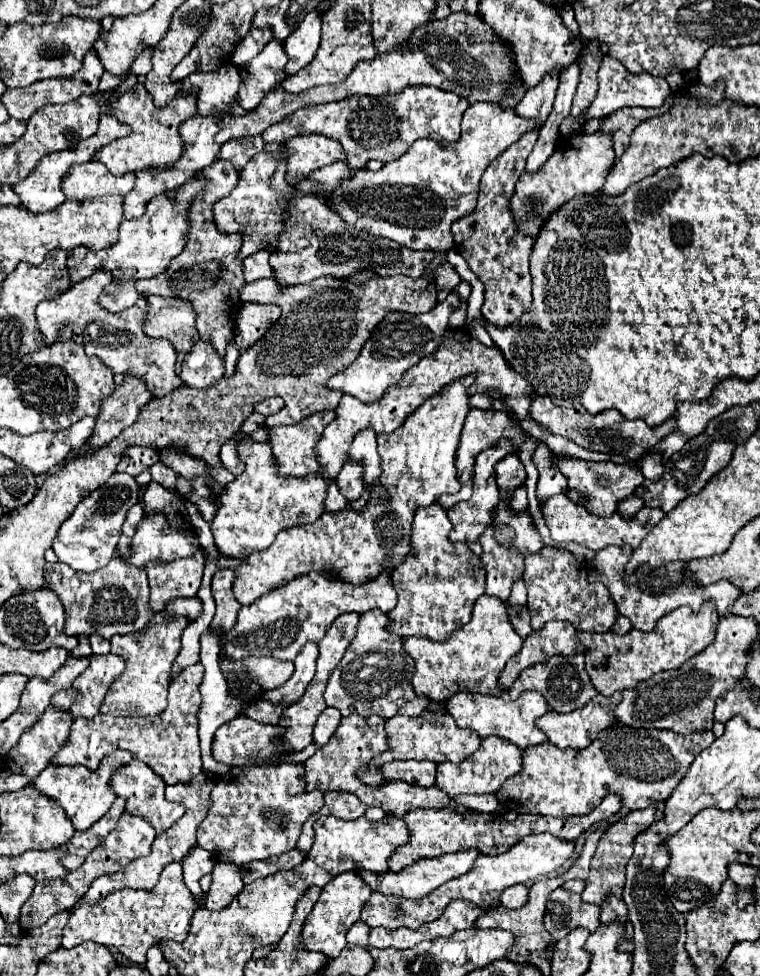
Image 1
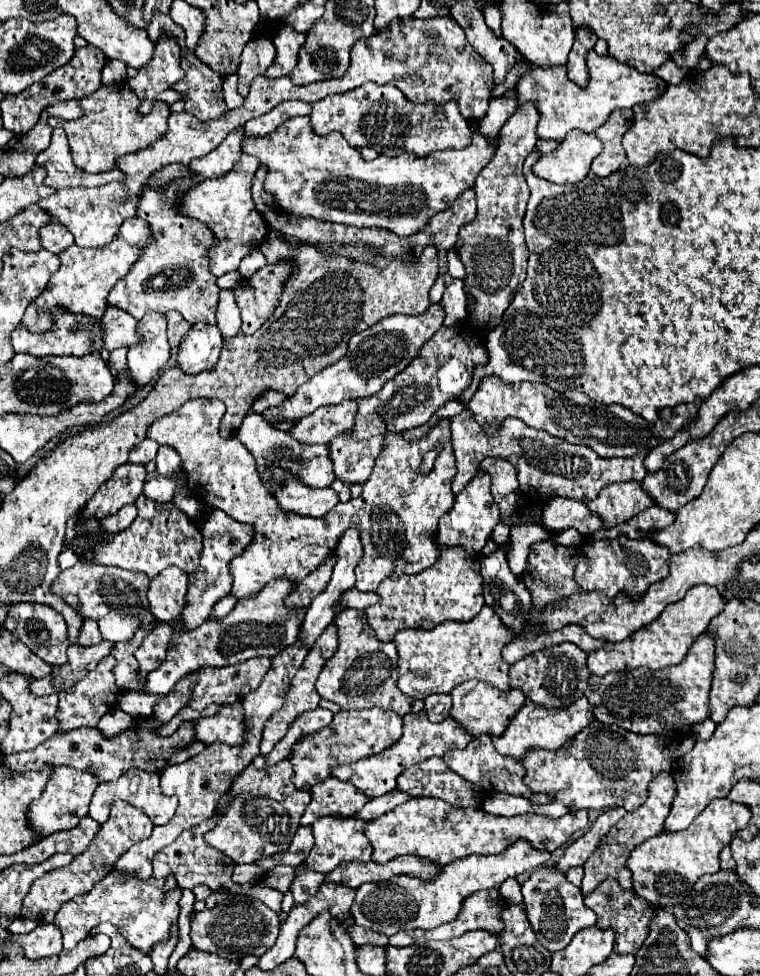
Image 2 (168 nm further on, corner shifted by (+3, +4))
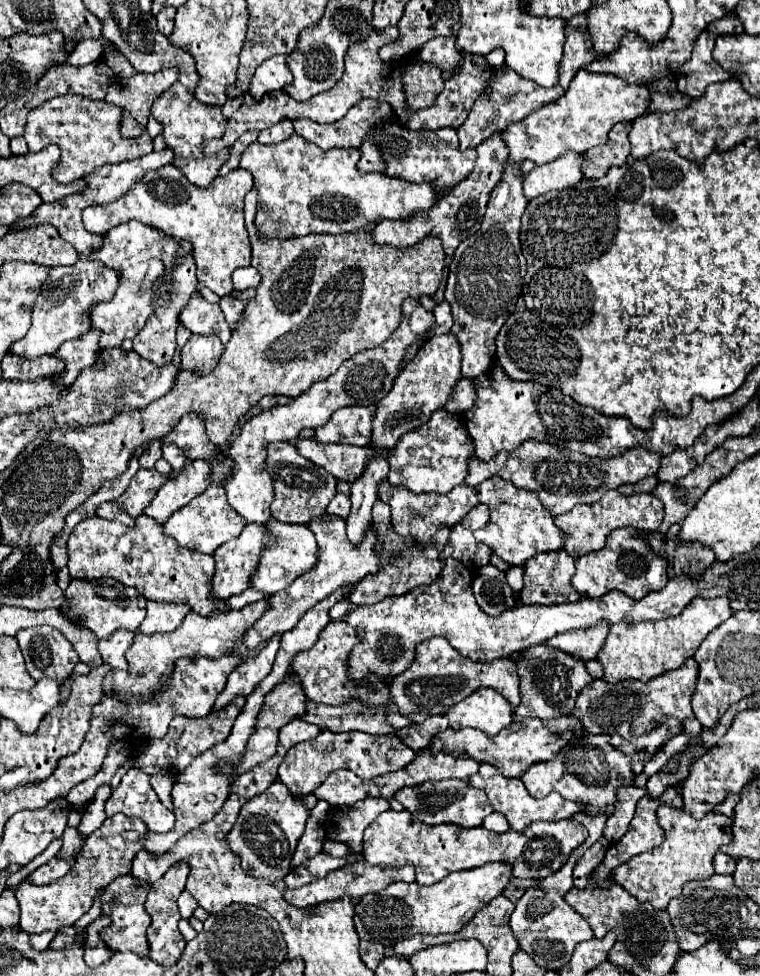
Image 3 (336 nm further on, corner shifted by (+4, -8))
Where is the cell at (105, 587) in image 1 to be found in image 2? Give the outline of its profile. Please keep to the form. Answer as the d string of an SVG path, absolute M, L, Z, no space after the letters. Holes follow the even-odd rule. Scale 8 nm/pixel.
M76 563L70 569L60 571L52 583L52 593L60 595L68 605L72 605L84 619L94 619L100 625L100 633L106 641L128 641L136 633L140 623L148 619L148 583L146 575L126 571L120 567L106 567L100 563Z

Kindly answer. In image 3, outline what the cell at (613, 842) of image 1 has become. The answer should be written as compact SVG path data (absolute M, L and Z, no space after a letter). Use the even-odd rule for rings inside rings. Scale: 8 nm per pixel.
M669 787L659 799L643 797L643 799L637 803L637 811L635 811L635 815L633 815L633 821L631 821L631 825L629 825L629 831L623 835L621 841L611 843L611 847L607 849L605 861L595 869L595 875L591 877L591 883L593 883L593 885L597 885L597 887L601 887L601 889L607 889L607 887L611 885L611 879L609 879L611 873L613 873L621 863L629 861L629 859L635 857L635 855L641 855L641 853L645 853L645 851L651 851L653 847L659 847L659 845L663 843L663 829L657 825L657 817L655 817L655 811L657 811L657 807L659 807L661 801L667 803L667 805L671 805L671 807L683 807L683 799L681 799L681 795L677 793L675 787Z

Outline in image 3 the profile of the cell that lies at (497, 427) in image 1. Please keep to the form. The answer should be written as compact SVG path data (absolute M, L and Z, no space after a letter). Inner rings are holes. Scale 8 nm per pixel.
M527 441L519 445L513 453L501 451L491 461L479 461L477 457L469 459L469 475L465 479L467 485L479 485L491 475L499 475L511 481L515 487L535 491L543 505L551 511L551 515L561 515L571 511L579 503L595 503L609 489L617 489L623 483L637 483L639 479L657 475L661 463L659 453L651 453L643 447L633 447L631 451L617 455L615 459L595 459L577 451L563 451L551 443ZM641 475L641 477L639 477Z

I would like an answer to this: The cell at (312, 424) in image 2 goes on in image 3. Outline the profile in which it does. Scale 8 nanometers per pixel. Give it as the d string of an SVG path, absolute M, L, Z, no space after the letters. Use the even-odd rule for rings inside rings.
M343 407L331 419L315 429L321 443L349 443L365 447L371 441L371 421L377 407Z

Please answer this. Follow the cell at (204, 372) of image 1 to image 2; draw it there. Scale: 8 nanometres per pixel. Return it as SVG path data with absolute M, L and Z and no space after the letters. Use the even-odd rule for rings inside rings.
M196 323L184 335L178 349L178 367L188 375L210 371L222 351L222 335L216 325Z

